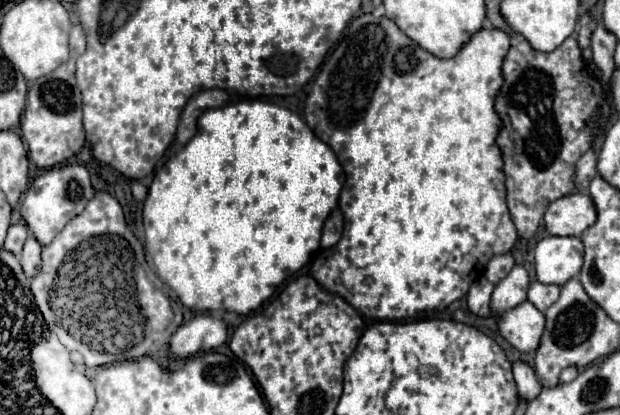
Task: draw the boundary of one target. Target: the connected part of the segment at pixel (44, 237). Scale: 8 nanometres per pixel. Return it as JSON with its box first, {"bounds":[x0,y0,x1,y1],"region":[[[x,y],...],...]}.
{"bounds":[20,164,96,246],"region":[[[68,164],[62,168],[52,168],[46,170],[46,174],[38,176],[32,182],[32,186],[26,190],[20,206],[22,218],[30,234],[36,236],[36,240],[44,246],[54,240],[54,236],[64,228],[64,224],[68,224],[68,220],[72,220],[72,216],[78,216],[86,208],[88,200],[92,200],[94,194],[96,190],[92,188],[90,174],[84,166]]]}

